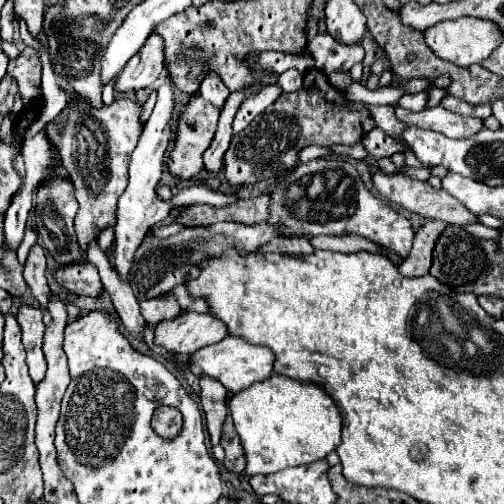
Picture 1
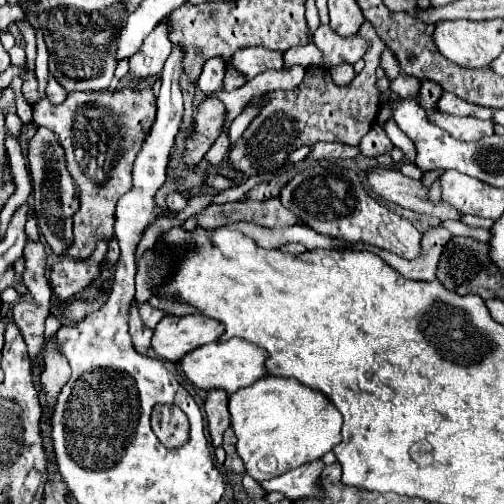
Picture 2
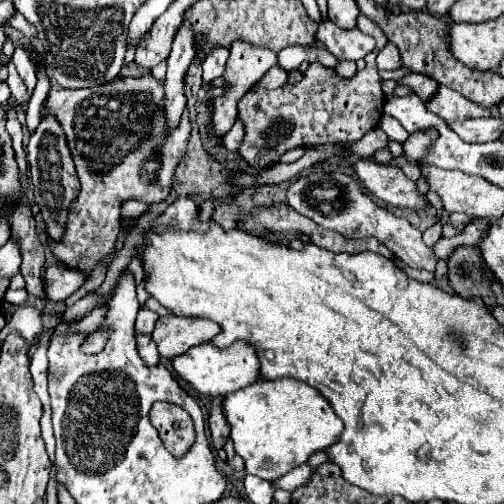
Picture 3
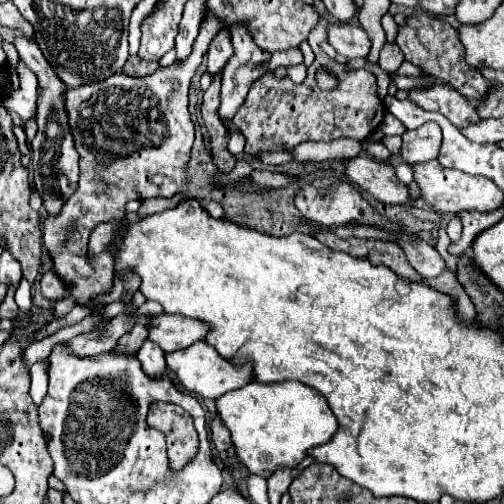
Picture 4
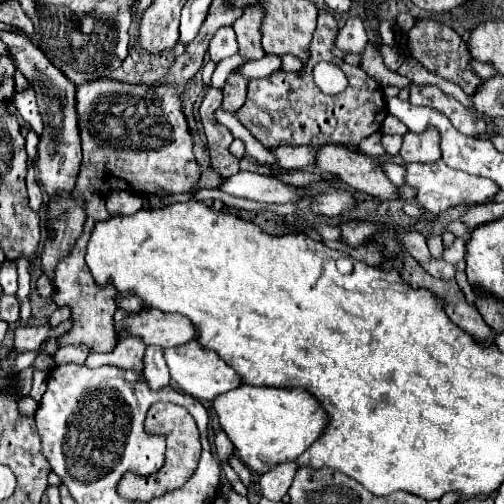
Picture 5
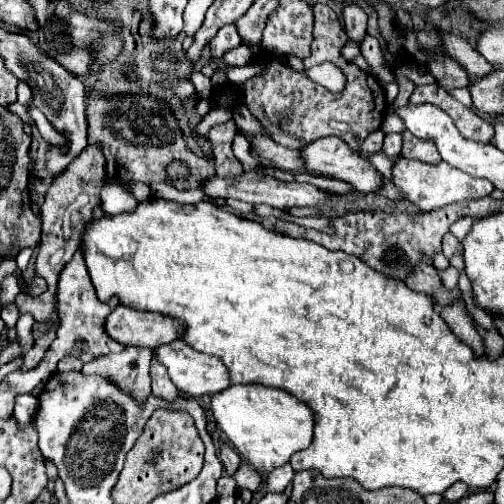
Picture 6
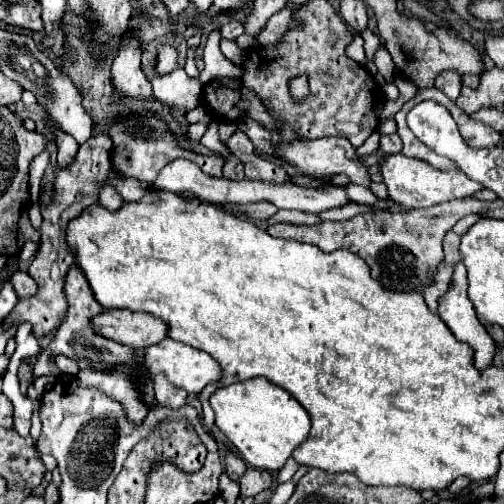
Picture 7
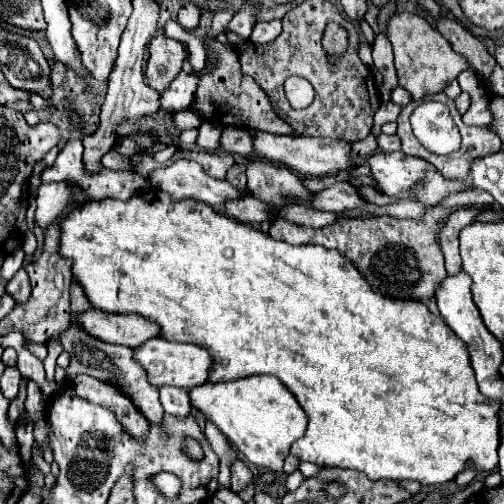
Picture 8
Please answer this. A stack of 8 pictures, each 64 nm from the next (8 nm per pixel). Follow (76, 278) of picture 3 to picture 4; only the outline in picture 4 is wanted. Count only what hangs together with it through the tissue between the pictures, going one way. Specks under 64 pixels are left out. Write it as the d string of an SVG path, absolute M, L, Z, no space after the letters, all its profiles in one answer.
M46 272L46 274L42 276L40 288L42 288L44 298L48 298L48 300L52 300L52 302L64 298L64 286L60 284L60 280L56 280L56 274L54 274L54 272Z

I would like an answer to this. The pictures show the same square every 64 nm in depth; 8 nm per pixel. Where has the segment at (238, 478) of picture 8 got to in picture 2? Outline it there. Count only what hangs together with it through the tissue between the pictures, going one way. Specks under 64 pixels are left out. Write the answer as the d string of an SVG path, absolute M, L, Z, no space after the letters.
M210 392L208 398L206 398L206 406L204 408L206 408L212 446L218 448L222 444L222 436L224 436L226 428L230 426L228 394L226 392Z

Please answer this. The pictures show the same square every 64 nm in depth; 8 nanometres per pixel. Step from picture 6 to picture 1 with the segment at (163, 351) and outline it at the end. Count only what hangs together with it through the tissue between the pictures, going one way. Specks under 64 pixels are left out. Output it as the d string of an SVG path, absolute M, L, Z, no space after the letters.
M226 336L224 340L204 346L200 350L196 350L190 358L188 358L188 368L194 376L202 378L202 376L210 376L218 382L222 382L226 386L228 392L238 392L244 390L248 386L252 386L254 382L260 382L264 378L268 378L272 374L272 362L274 356L268 348L264 346L252 346L242 338L236 336Z

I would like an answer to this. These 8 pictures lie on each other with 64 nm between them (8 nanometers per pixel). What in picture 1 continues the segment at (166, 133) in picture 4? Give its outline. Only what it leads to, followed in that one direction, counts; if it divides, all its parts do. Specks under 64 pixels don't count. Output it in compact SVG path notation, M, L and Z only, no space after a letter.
M74 96L68 100L66 108L58 114L60 128L56 122L48 122L46 130L60 148L62 166L68 170L80 210L74 218L74 228L78 236L80 250L88 250L88 244L98 238L102 230L114 226L116 220L116 202L128 186L128 164L130 154L134 152L144 124L140 120L144 104L130 98L116 98L110 106L94 108L88 98Z

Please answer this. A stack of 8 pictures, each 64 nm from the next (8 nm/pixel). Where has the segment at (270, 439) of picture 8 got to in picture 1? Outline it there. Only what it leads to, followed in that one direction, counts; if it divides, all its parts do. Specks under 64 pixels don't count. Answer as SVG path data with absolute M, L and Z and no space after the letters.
M272 374L232 396L230 414L246 458L248 476L268 476L290 466L300 466L326 458L340 444L342 416L320 386Z

